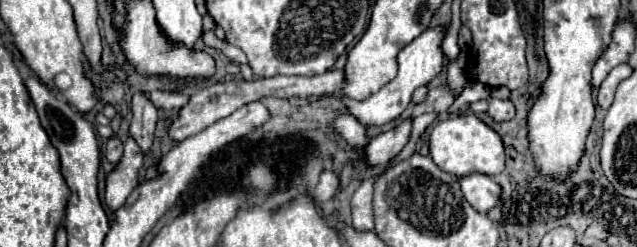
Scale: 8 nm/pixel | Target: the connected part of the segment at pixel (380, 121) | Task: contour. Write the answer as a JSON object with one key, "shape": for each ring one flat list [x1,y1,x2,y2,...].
{"shape":[[442,27,436,29,428,29,424,31,418,39,414,39,410,45,406,45,400,55,398,55,398,75,388,81,378,93,372,93,368,99,364,101,354,101,346,95,340,97,340,101,348,107,348,111,362,123,362,125,386,125,390,121,394,121,396,117,402,115,402,111,408,107,408,103,412,101,412,93,416,87,426,85,430,79,434,79,440,71,442,71,442,49,440,43,444,39,444,31]]}

